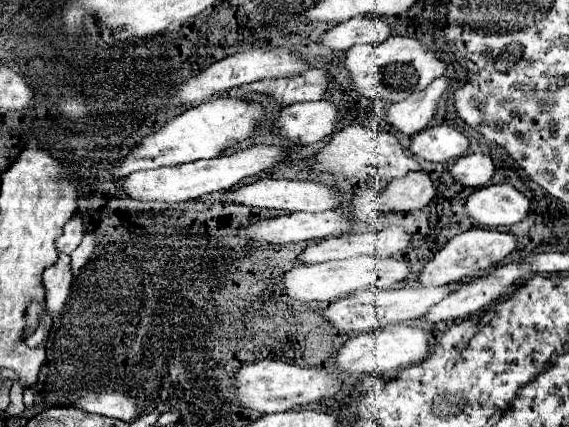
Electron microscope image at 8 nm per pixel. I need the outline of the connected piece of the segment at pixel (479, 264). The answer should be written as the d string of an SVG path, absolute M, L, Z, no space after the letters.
M472 228L466 230L452 240L446 242L446 246L436 252L436 256L426 264L422 270L418 282L428 286L442 286L442 284L452 284L452 282L462 282L464 278L476 278L476 272L486 272L492 266L500 264L514 248L516 248L518 238L512 232L498 232L498 230L486 230L486 228Z

